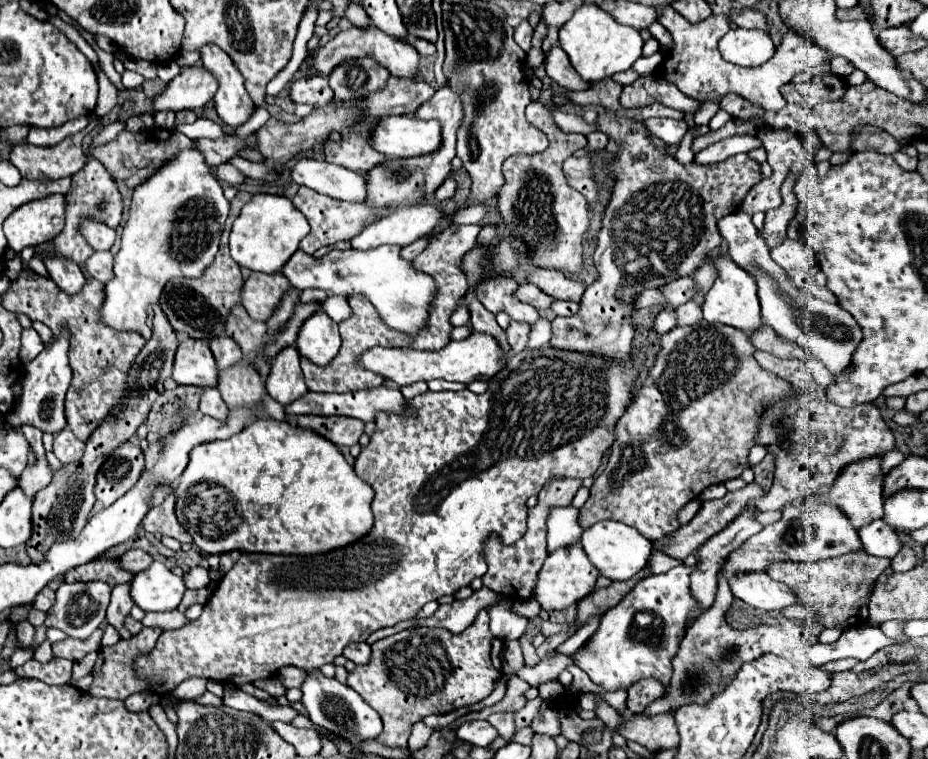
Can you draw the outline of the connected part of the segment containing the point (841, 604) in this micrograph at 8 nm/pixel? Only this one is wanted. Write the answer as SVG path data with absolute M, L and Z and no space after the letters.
M844 554L838 558L822 560L816 564L798 564L798 562L778 562L772 564L768 576L790 586L798 602L816 610L820 622L826 628L848 630L856 624L868 622L868 600L878 576L890 566L888 558L878 558L870 554Z

